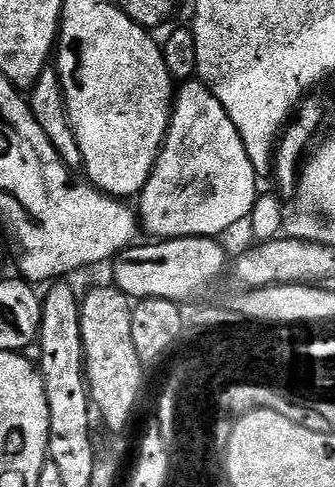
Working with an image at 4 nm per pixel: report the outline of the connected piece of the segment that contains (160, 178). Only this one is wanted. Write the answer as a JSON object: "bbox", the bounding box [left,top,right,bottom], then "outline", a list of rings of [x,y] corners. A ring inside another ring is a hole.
{"bbox":[139,81,259,240],"outline":[[[200,81],[185,83],[176,88],[173,117],[165,134],[165,145],[157,156],[147,185],[141,190],[139,223],[154,240],[182,239],[183,237],[219,237],[229,225],[250,217],[257,206],[259,176],[243,149],[243,137],[235,129],[235,121],[227,117],[227,109],[219,105],[219,97]]]}

